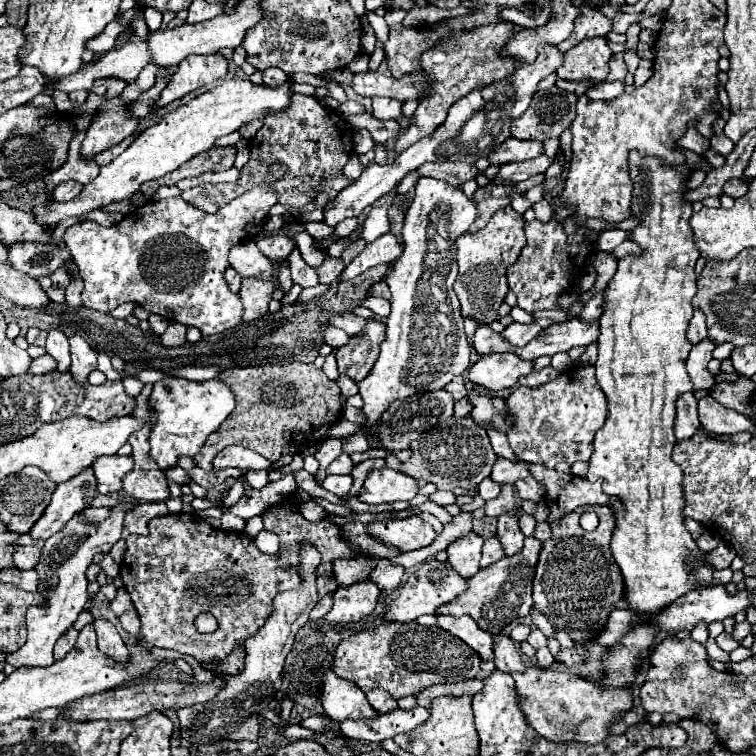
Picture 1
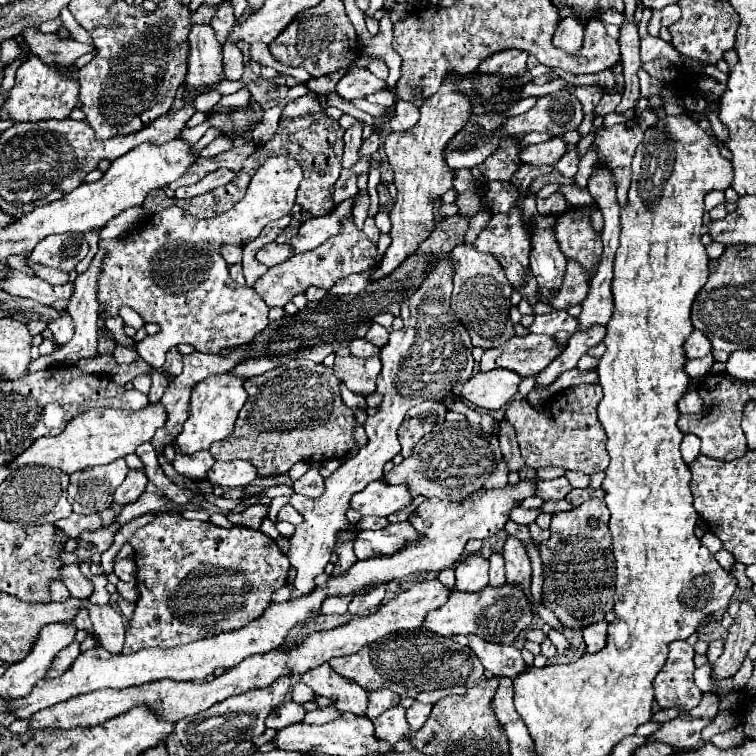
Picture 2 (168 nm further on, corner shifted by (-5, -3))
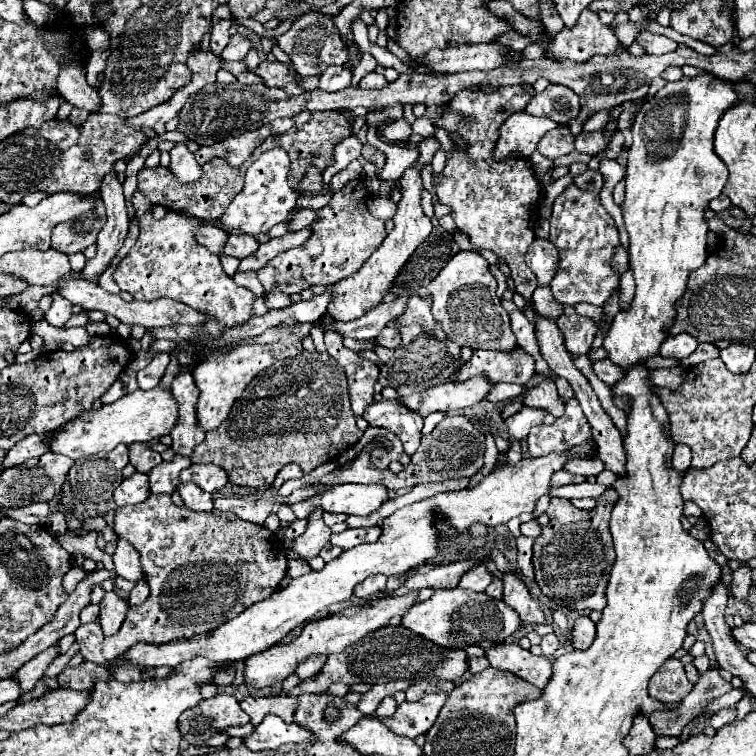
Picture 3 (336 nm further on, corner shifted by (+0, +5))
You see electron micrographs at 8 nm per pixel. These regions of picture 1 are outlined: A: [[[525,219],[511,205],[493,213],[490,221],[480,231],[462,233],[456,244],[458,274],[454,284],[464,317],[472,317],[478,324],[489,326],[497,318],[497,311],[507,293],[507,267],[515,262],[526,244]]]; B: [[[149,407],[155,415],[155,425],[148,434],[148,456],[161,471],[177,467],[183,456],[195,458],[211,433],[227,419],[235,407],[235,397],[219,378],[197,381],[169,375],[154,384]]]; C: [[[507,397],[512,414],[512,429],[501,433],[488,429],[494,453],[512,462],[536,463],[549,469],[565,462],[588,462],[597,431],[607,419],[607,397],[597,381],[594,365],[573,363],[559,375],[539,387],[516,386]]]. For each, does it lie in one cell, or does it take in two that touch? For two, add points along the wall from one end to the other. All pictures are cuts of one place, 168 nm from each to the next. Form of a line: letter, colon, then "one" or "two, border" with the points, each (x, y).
A: one
B: one
C: two, border (506, 433), (508, 445), (520, 461)

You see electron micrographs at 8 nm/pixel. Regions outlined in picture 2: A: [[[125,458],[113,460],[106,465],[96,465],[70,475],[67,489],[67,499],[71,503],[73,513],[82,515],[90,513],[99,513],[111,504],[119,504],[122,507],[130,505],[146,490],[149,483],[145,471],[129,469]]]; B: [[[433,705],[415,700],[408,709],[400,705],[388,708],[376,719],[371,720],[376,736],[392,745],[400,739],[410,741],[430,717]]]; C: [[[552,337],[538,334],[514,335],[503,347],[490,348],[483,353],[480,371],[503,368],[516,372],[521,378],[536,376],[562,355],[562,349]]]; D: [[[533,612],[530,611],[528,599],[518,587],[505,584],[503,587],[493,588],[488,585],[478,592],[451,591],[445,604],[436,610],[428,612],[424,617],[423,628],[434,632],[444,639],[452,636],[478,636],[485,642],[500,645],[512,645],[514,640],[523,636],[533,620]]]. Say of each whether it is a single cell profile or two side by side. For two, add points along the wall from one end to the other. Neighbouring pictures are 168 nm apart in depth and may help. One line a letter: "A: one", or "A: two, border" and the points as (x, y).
A: two, border (129, 469), (123, 481), (113, 492), (113, 502)
B: two, border (407, 709), (405, 711), (405, 720), (408, 728), (402, 738)
C: one
D: one

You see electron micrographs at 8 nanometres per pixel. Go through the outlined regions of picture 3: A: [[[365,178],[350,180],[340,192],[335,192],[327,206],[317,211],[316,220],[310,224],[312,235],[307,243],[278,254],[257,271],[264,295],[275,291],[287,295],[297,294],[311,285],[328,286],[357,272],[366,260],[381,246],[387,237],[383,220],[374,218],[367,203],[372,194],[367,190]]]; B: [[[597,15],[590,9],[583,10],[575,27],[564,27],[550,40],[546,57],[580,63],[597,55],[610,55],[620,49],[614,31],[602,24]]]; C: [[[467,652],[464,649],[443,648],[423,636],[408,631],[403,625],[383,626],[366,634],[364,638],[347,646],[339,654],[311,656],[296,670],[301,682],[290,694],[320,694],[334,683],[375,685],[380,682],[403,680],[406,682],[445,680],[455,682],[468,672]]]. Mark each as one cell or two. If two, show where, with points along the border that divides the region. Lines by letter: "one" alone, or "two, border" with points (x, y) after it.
A: one
B: one
C: two, border (328, 656), (320, 670), (311, 677), (301, 680)

